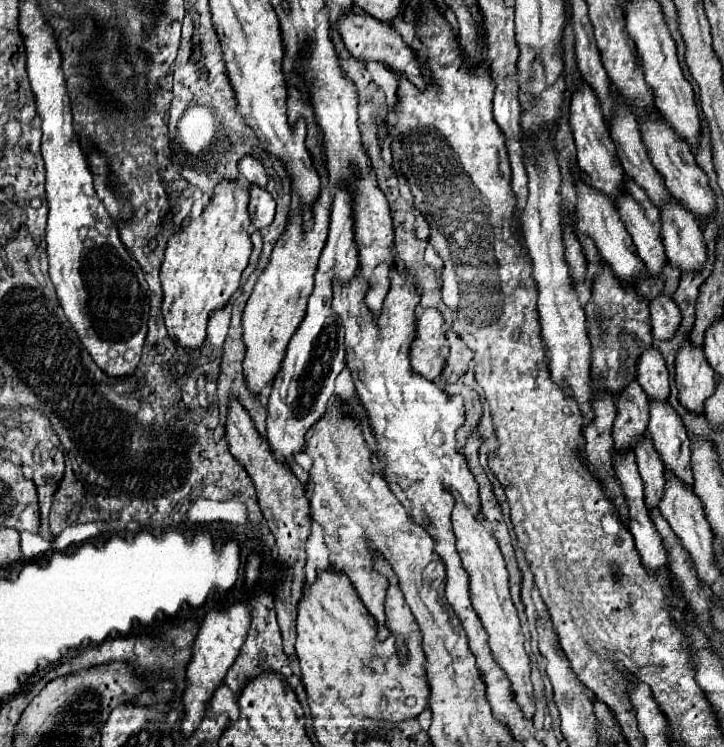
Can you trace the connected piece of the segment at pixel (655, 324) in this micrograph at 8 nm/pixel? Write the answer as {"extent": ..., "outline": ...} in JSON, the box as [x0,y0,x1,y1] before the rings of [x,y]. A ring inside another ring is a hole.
{"extent":[650,293,680,339],"outline":[[[660,293],[650,303],[650,323],[654,339],[670,339],[680,325],[680,309],[668,293]]]}

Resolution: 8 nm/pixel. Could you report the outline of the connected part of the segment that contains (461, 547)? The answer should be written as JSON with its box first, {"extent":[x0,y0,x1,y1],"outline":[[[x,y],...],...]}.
{"extent":[452,501,534,717],"outline":[[[460,501],[452,511],[452,525],[456,533],[456,547],[462,557],[462,565],[470,575],[470,599],[474,611],[478,611],[478,617],[482,619],[488,635],[490,635],[490,649],[494,651],[494,659],[498,659],[498,665],[510,675],[510,683],[514,687],[514,699],[518,699],[518,705],[522,711],[526,711],[526,717],[534,715],[534,691],[530,681],[530,659],[524,651],[524,633],[520,627],[520,619],[516,613],[516,607],[510,599],[508,591],[508,571],[504,565],[504,557],[498,549],[498,543],[492,535],[492,531],[474,519],[470,511]]]}

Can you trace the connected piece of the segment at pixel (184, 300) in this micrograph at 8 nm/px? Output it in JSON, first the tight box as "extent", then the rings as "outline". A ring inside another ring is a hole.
{"extent":[160,181,250,351],"outline":[[[238,181],[220,183],[214,189],[212,203],[202,211],[202,215],[168,239],[166,257],[160,269],[164,291],[162,313],[168,337],[178,347],[198,351],[204,345],[210,315],[226,307],[232,295],[240,289],[240,277],[248,267],[250,251],[248,187]]]}

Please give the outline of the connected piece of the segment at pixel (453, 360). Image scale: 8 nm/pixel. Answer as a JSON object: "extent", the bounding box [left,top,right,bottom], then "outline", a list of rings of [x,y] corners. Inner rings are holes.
{"extent":[444,331,472,381],"outline":[[[446,331],[446,339],[448,339],[450,355],[448,355],[448,363],[446,363],[446,369],[444,369],[444,377],[448,381],[456,381],[468,369],[468,363],[472,359],[472,351],[460,339],[460,335],[454,333],[454,331]]]}

